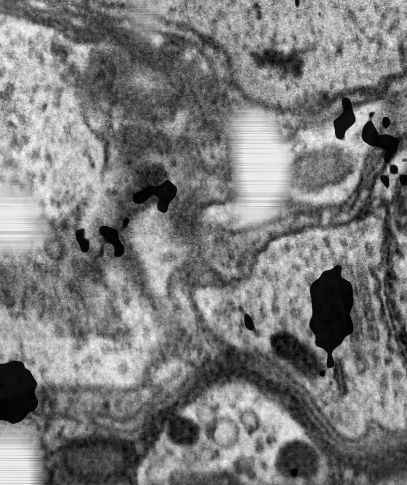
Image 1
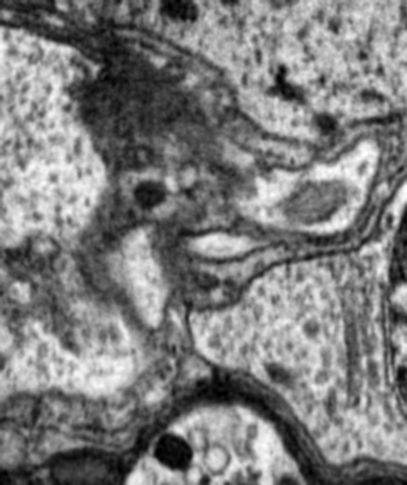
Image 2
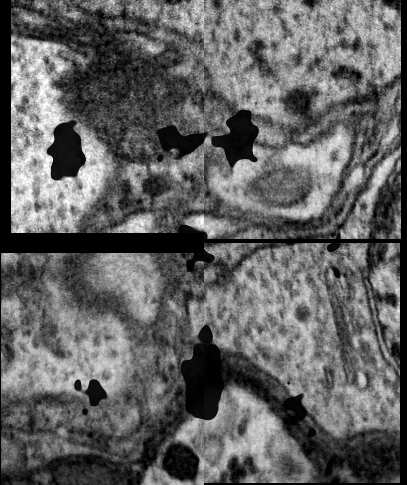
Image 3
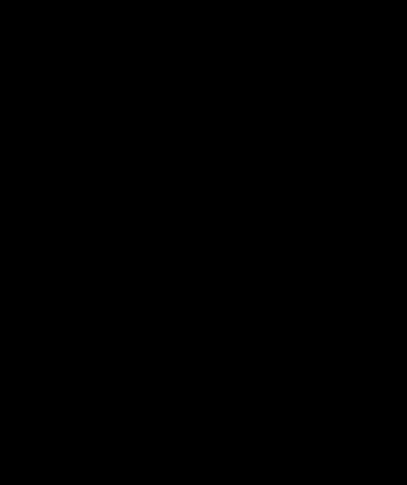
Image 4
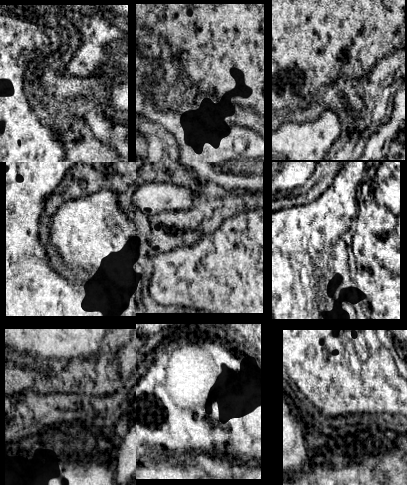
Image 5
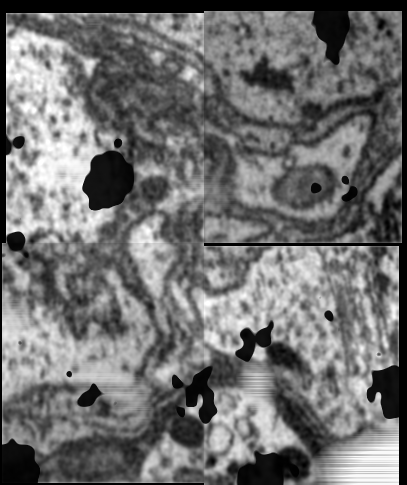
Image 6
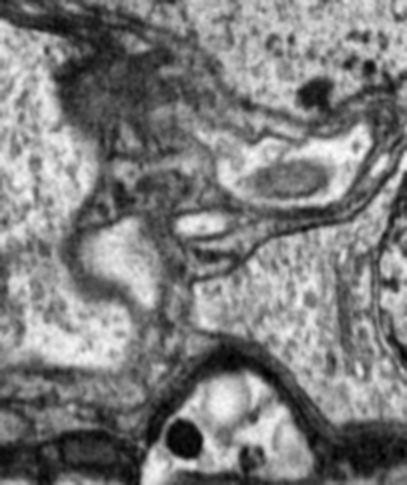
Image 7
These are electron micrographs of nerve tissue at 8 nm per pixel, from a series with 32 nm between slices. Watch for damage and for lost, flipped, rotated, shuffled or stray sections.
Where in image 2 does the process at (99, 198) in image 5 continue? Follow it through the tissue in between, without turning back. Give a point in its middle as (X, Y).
(137, 268)

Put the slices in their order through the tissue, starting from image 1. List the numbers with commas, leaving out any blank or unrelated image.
1, 6, 2, 3, 7, 5

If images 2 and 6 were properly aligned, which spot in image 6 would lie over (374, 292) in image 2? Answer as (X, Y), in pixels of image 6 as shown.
(357, 265)

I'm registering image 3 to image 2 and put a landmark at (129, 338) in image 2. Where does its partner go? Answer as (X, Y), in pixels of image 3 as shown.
(126, 335)

